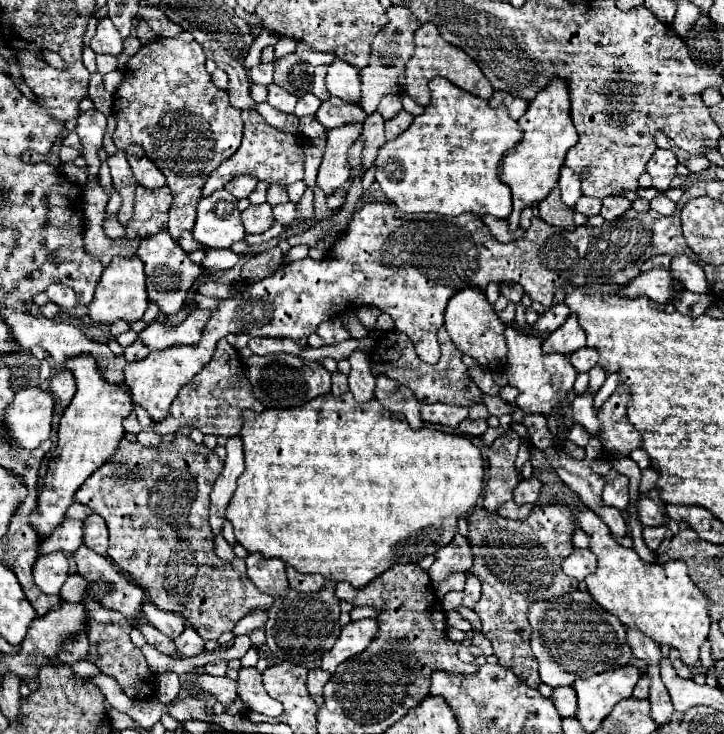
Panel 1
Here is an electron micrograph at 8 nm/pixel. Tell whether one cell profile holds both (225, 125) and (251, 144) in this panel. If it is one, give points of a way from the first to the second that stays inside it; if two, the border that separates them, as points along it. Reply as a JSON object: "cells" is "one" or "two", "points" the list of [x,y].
{"cells":"two","points":[[202,198],[202,189],[210,173],[213,173],[214,169],[217,169],[226,159],[234,155],[241,145],[243,139],[242,109]]}

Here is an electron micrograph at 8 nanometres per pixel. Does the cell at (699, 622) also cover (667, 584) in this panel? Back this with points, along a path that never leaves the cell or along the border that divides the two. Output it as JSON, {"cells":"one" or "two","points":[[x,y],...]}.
{"cells":"one","points":[[678,607]]}

